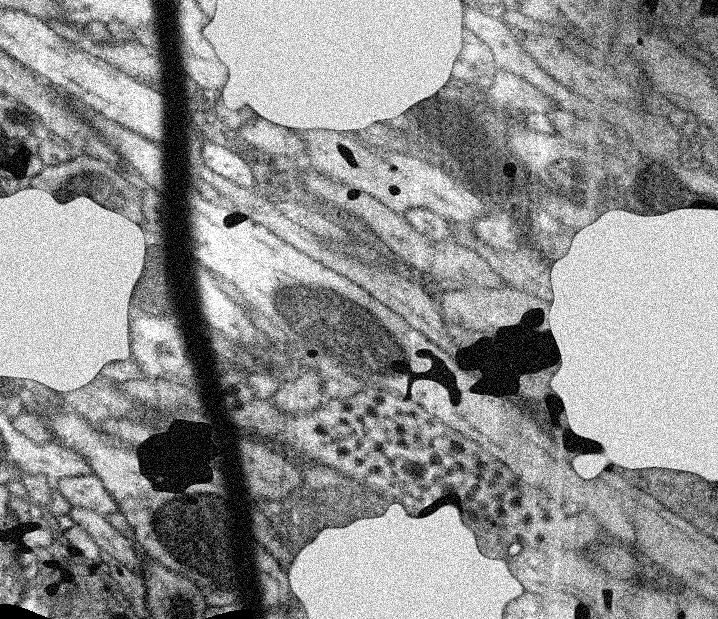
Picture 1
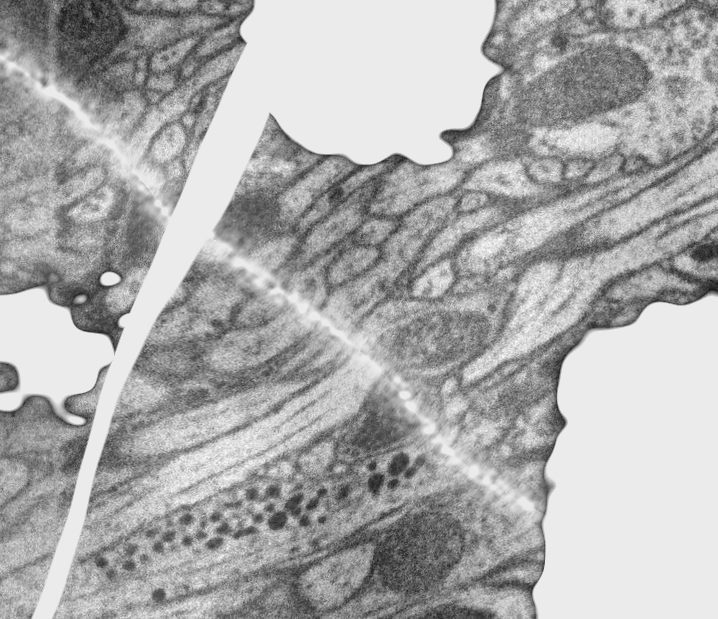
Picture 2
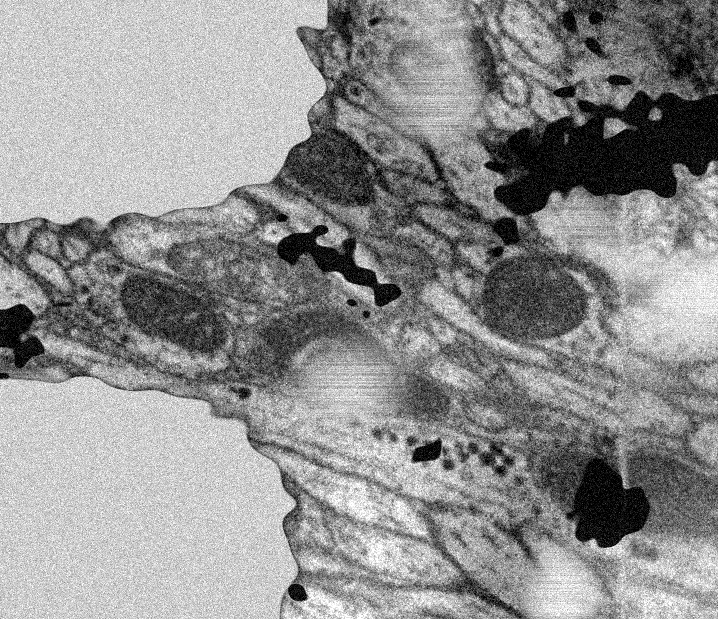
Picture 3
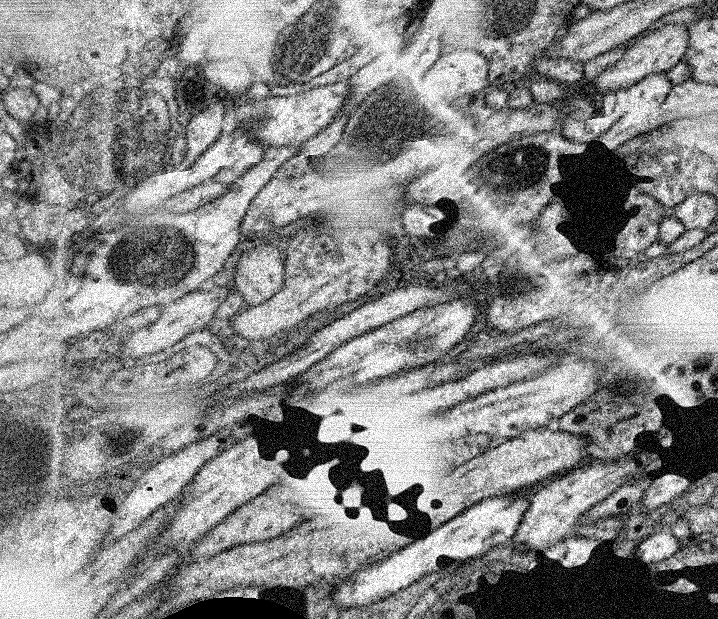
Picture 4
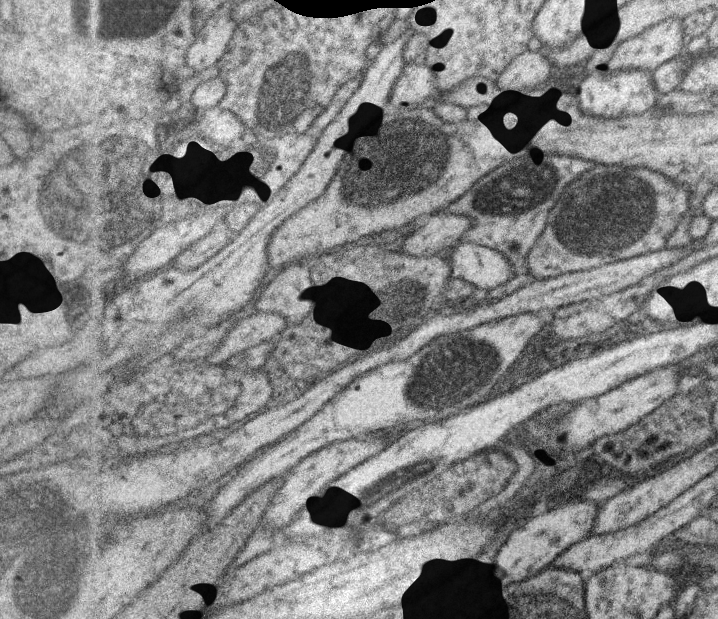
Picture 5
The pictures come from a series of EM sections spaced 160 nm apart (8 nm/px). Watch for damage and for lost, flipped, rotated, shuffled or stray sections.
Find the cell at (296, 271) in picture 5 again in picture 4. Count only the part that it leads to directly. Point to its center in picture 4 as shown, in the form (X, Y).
(259, 275)

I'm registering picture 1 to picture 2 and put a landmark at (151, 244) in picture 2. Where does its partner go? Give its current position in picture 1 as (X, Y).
(482, 172)

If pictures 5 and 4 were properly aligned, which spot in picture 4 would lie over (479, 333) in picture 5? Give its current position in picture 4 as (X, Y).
(445, 303)

